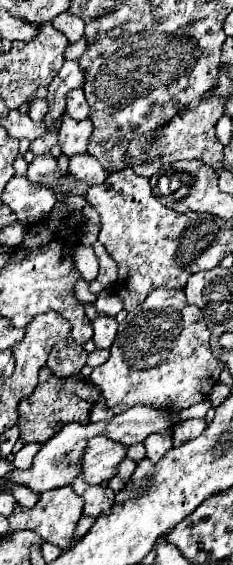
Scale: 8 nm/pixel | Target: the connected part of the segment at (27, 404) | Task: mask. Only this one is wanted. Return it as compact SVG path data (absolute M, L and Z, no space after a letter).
M46 367L40 369L40 381L30 397L20 401L18 405L18 429L22 443L44 443L52 437L52 433L60 431L66 423L88 423L90 407L100 399L100 391L84 381L72 379L72 393L64 393L64 381L54 377Z

